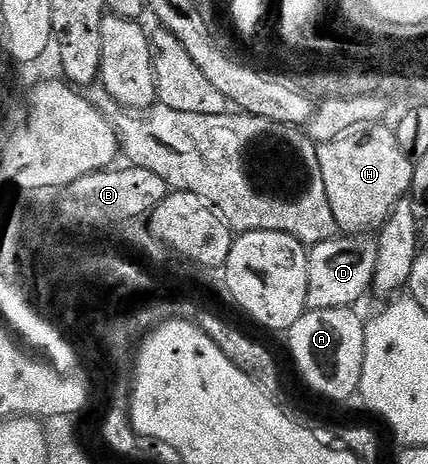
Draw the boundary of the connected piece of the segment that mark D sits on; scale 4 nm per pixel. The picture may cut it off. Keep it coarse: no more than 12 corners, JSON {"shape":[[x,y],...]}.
{"shape":[[340,234],[307,252],[307,309],[354,308],[378,242]]}

